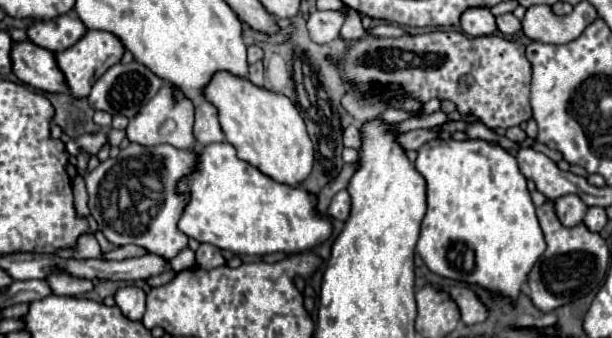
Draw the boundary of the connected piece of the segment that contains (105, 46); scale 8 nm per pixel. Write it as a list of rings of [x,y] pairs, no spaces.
[[[88,30],[86,36],[76,42],[72,48],[56,54],[56,60],[58,60],[58,66],[60,70],[64,72],[66,76],[66,84],[70,88],[70,94],[76,96],[76,98],[86,98],[92,84],[112,66],[112,64],[118,64],[122,54],[126,52],[124,44],[120,42],[118,36],[114,36],[112,32],[106,32],[106,30]]]

